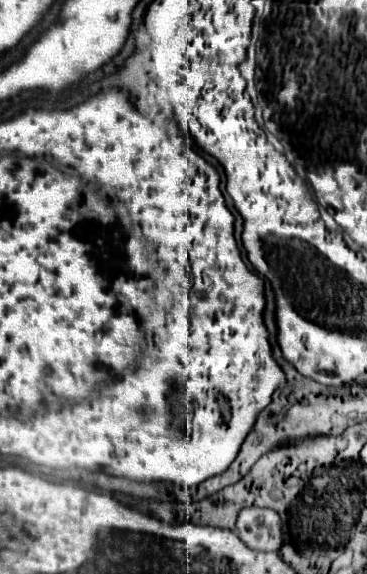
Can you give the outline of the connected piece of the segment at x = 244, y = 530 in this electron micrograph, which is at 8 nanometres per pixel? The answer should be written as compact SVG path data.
M245 507L237 517L237 535L257 551L279 551L283 547L281 517L267 507Z

